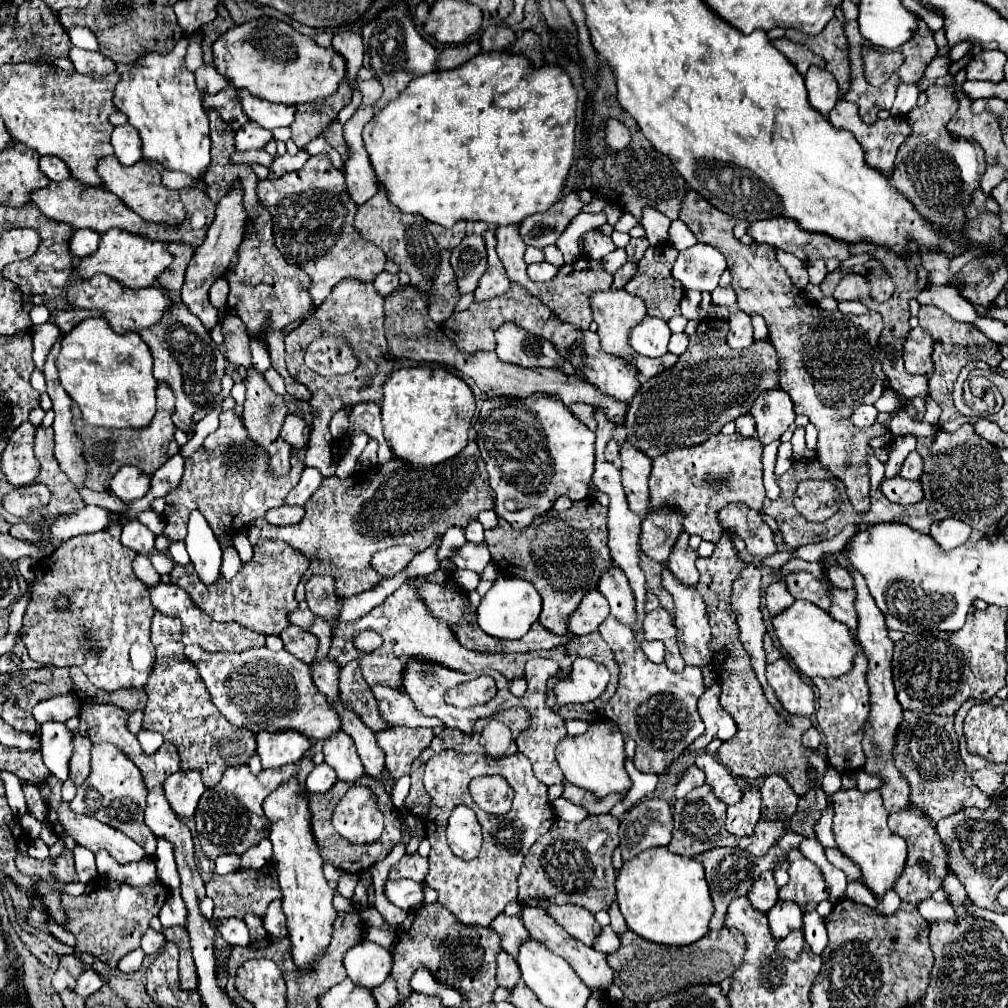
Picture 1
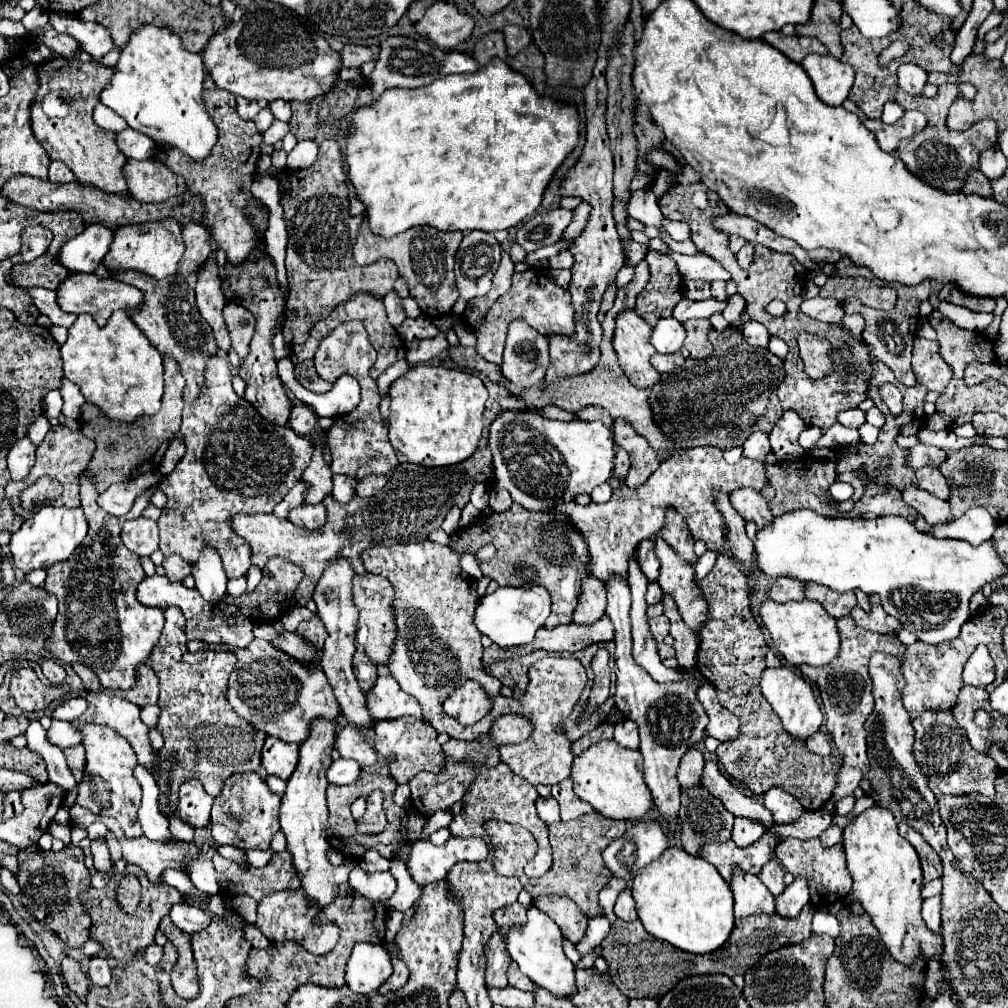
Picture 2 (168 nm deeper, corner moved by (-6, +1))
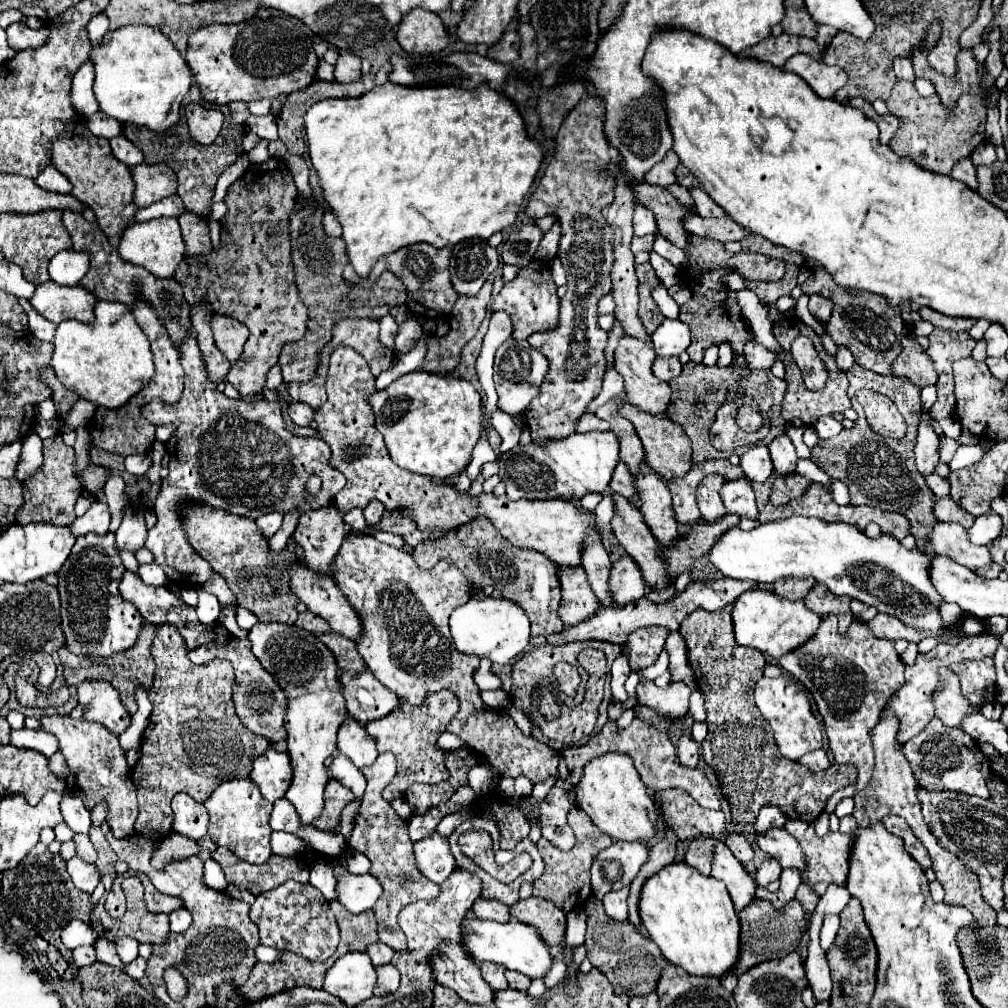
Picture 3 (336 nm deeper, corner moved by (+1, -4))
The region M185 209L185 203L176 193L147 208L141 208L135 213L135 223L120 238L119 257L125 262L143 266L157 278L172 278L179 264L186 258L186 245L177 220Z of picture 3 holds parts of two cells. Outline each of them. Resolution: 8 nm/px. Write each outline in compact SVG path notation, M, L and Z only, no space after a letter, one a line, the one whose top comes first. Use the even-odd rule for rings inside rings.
M178 194L171 197L163 198L163 200L151 204L147 208L141 208L135 213L136 222L144 222L158 217L178 217L185 210L185 203Z
M158 217L136 222L123 233L118 245L119 257L133 265L143 266L161 279L172 278L179 264L186 258L186 245L177 217Z

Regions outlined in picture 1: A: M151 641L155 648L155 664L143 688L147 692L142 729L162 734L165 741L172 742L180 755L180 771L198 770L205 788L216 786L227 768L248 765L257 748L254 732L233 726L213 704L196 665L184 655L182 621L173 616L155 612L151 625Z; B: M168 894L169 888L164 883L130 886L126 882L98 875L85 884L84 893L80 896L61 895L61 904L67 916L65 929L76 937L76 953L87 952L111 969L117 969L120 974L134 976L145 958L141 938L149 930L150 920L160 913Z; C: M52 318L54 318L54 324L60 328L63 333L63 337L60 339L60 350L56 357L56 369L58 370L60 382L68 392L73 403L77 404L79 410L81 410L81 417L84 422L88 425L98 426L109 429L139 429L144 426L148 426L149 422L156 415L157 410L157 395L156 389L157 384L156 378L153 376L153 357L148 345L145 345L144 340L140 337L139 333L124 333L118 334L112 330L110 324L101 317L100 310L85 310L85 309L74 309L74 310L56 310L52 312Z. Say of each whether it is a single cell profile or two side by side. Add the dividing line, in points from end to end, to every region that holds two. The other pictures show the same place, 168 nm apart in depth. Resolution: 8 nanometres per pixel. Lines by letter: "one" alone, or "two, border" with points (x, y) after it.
A: one
B: two, border (140, 949), (136, 948), (129, 951), (118, 962), (117, 968)
C: two, border (100, 317), (86, 317), (63, 335)

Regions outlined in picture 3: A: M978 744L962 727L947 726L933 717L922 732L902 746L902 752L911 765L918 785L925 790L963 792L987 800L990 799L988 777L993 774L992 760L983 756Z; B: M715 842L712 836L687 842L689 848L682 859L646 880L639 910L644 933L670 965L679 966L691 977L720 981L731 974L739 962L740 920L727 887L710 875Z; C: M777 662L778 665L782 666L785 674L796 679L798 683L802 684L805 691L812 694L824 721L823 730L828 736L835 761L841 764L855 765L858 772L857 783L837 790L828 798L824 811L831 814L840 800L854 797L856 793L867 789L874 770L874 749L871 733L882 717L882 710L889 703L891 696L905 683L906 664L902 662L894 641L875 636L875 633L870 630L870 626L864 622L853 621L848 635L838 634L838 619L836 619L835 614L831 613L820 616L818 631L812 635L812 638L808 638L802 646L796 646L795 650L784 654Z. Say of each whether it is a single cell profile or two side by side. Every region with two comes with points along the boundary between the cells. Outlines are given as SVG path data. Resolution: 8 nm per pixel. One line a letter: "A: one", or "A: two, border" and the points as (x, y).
A: one
B: two, border (682, 858), (701, 873), (709, 875)
C: one

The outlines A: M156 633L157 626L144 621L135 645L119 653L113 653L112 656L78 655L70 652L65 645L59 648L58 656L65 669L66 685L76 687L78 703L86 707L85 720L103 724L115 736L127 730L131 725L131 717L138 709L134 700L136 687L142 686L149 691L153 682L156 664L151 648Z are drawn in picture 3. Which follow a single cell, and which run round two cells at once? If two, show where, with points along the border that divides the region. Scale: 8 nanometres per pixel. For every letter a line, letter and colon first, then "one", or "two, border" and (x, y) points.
A: two, border (75, 686), (86, 678), (108, 681), (119, 694), (120, 702), (130, 717)

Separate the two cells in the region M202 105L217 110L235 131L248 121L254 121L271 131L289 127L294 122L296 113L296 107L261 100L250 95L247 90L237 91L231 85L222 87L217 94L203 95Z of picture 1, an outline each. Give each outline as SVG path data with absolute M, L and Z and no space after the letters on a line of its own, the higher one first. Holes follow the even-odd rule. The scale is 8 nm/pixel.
M231 85L222 87L217 94L203 95L202 105L205 108L217 110L221 118L235 131L250 121L250 117L244 113L240 98L237 97L237 90L233 89Z
M247 90L237 91L244 113L257 125L273 131L279 127L289 127L295 120L296 107L267 102L250 95Z

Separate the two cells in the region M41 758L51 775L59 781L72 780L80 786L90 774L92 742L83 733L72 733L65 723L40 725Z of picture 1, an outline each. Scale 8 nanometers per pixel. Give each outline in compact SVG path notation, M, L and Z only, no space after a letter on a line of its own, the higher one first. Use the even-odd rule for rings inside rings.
M49 721L40 725L41 758L51 775L63 783L69 779L73 737L65 723Z
M74 733L72 744L69 780L72 780L75 786L80 786L90 774L91 747L93 744L83 733Z

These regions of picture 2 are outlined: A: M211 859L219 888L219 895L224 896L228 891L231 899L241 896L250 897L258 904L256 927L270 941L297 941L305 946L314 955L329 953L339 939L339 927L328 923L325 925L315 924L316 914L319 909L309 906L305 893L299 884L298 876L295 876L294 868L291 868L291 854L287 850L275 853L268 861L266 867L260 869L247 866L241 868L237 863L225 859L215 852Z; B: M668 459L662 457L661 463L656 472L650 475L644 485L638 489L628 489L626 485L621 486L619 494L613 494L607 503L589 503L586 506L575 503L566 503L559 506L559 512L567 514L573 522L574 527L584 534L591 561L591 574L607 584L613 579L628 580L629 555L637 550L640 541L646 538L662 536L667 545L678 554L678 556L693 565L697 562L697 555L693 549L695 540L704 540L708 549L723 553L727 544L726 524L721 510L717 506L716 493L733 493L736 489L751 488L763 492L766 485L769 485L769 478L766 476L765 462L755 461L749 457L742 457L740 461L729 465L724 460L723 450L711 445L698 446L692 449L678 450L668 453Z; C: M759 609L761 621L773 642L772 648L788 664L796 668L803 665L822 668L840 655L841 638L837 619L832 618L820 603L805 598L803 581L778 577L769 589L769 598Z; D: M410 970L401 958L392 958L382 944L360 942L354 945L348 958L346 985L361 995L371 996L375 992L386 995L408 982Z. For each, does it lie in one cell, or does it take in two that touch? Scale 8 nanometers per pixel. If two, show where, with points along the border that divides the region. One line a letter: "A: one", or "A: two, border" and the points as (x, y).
A: two, border (300, 888), (270, 893), (259, 904)
B: two, border (658, 534), (665, 525), (666, 513), (672, 508), (686, 522), (687, 529), (694, 540)
C: two, border (769, 597), (775, 602), (805, 598)
D: two, border (392, 958), (392, 972), (377, 991)

